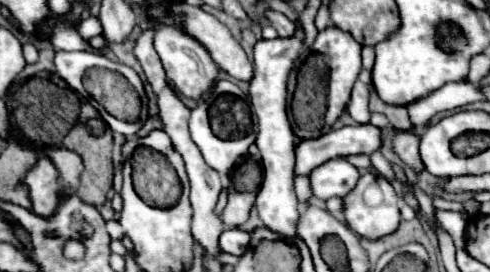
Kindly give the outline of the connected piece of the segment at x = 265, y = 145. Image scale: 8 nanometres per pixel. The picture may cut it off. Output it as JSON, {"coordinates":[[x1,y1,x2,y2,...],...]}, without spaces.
{"coordinates":[[301,19,295,21,295,33,291,37,275,37,275,39,259,39,255,43,255,75,249,81,249,99,251,105,259,117,259,135,255,145,261,151,261,161,265,169,265,177,261,183,261,189,255,199,255,207,259,211,259,217,265,227,271,231,277,231,283,239,291,239,297,235,297,197,293,191,293,131,291,123,287,119,287,75,293,69,293,63,303,47,305,41,305,31,301,27]]}

